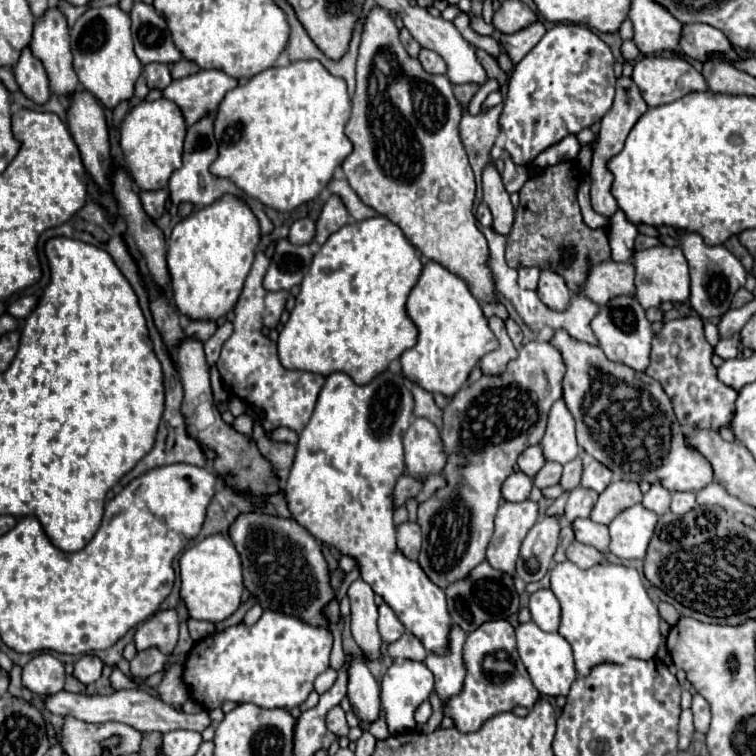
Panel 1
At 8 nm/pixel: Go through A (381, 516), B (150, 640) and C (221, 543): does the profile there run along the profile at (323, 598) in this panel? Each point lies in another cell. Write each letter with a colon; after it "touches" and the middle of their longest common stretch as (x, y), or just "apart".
A: touches (305, 528)
B: apart
C: touches (239, 560)

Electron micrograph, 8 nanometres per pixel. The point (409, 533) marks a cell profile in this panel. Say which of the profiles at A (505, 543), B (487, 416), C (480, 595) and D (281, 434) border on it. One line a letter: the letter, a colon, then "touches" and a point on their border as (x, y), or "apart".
A: apart
B: touches (421, 539)
C: apart
D: apart

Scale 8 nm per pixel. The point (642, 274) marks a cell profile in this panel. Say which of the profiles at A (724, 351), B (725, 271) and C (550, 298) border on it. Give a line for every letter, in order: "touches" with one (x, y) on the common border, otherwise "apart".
A: apart
B: touches (688, 271)
C: apart

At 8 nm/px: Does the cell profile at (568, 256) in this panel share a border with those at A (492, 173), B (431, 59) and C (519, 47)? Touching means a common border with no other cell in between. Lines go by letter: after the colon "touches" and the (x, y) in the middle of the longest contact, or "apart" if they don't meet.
A: touches (513, 222)
B: apart
C: apart

